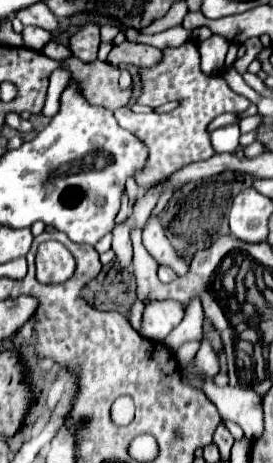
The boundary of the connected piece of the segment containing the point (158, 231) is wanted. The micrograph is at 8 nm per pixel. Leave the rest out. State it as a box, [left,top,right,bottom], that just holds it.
[142,185,188,276]

